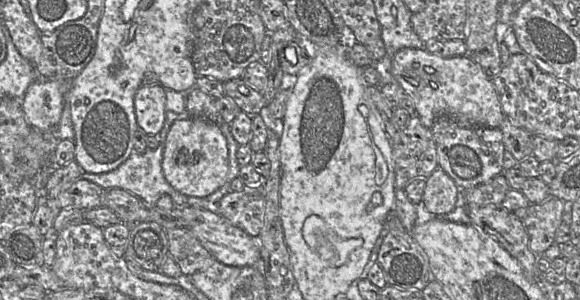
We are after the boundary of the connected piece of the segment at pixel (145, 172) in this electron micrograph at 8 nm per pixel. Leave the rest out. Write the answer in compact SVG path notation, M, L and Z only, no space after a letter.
M166 111L166 118L164 125L160 131L160 140L159 145L154 150L146 150L142 154L132 152L131 155L125 160L121 165L116 169L105 172L105 173L88 173L82 172L81 178L89 180L103 189L112 189L112 188L121 188L124 189L138 198L140 198L148 208L155 206L157 200L162 195L169 195L175 205L182 205L187 203L187 198L189 196L184 195L177 190L175 190L165 179L162 172L162 157L165 147L165 140L168 134L168 131L173 124L173 122L178 119L178 114L172 111Z

